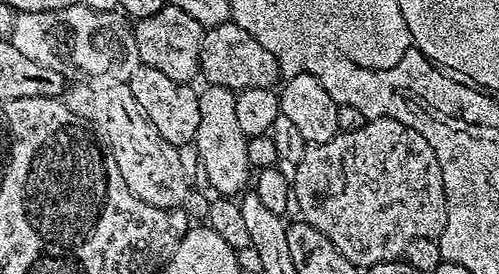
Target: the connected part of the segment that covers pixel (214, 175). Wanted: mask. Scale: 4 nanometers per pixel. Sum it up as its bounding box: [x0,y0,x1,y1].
[194,84,252,197]

